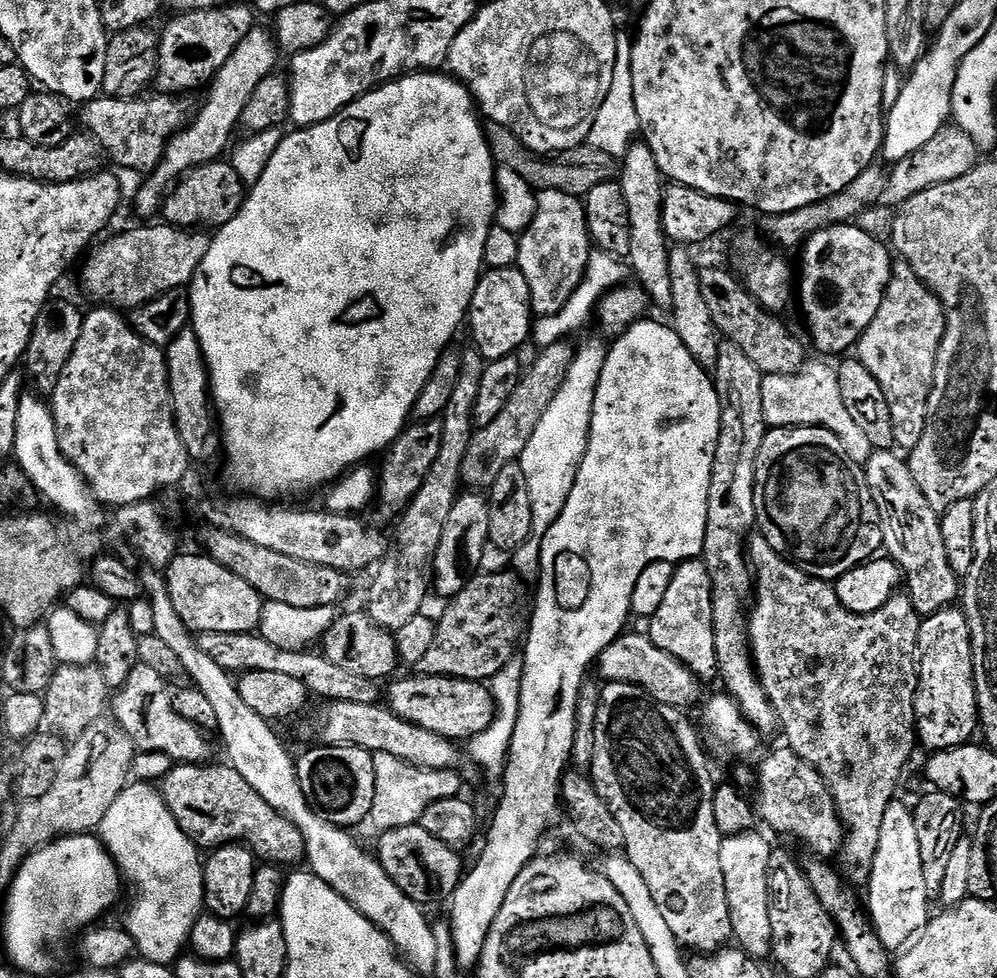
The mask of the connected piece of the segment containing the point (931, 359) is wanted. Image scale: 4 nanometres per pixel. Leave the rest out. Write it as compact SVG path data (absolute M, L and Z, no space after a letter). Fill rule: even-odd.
M897 259L888 278L882 306L878 306L874 322L866 326L854 349L860 364L874 374L874 382L878 382L878 386L882 386L882 394L886 394L897 449L911 450L918 446L922 430L926 430L926 406L934 382L938 346L942 346L945 334L942 302L921 282L905 260Z

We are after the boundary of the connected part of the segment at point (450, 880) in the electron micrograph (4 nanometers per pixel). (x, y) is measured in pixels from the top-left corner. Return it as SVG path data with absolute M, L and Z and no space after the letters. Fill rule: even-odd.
M420 823L410 826L398 826L389 832L380 832L374 855L379 860L382 870L416 904L429 906L428 904L440 904L451 901L454 890L460 885L460 881L466 871L465 864L460 862L461 853L457 849L446 846L444 842L438 842L432 834L427 833Z

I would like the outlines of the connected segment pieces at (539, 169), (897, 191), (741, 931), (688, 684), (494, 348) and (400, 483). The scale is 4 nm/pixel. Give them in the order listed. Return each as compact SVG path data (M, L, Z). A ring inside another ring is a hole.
M489 123L486 135L488 144L492 147L493 161L501 168L514 170L522 178L526 178L526 182L530 182L532 188L539 191L556 190L583 198L587 192L594 190L594 186L602 186L602 182L616 180L618 176L617 157L597 148L581 146L555 158L545 158L543 155L531 152L515 134L497 124Z
M946 126L938 130L938 134L934 134L934 138L926 142L926 146L914 150L910 158L902 158L891 165L892 172L890 168L879 203L895 210L902 202L906 202L906 198L914 198L914 194L922 194L922 190L930 190L930 186L942 186L942 182L954 182L954 178L970 174L970 170L974 170L981 160L981 150L974 146L974 138L970 138L966 130Z
M760 830L726 836L720 841L722 874L726 882L726 898L730 902L730 922L735 943L753 958L767 957L772 950L770 906L768 905L768 867L774 847Z
M622 634L606 651L600 655L598 669L609 684L633 684L646 694L650 694L658 702L666 706L674 706L681 710L688 707L696 700L701 685L691 670L682 666L666 650L658 650L652 641L646 637L633 634ZM700 687L700 688L699 688Z
M517 267L489 268L483 273L468 307L466 332L472 335L471 347L480 352L485 361L519 353L534 332L534 313L531 308L530 286Z
M417 420L409 423L398 438L383 453L380 468L378 467L378 483L376 486L376 500L380 504L380 516L384 520L399 517L408 503L422 490L422 482L426 482L426 473L434 458L438 458L441 447L442 420Z

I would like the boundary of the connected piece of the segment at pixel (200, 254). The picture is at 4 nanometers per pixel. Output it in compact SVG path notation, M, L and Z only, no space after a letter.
M157 222L153 228L132 228L129 232L120 232L117 236L110 237L101 248L91 249L90 255L83 261L85 264L80 272L80 288L90 299L96 300L92 302L97 305L117 310L137 308L158 294L187 289L202 266L202 258L206 258L209 243L207 231L173 228L171 224L163 222Z

